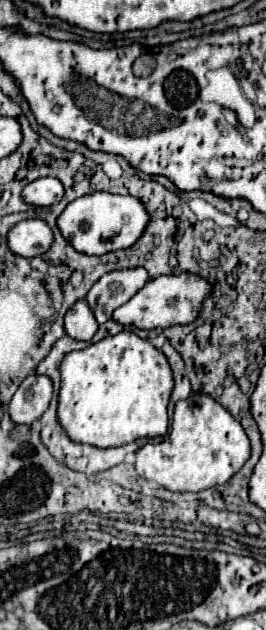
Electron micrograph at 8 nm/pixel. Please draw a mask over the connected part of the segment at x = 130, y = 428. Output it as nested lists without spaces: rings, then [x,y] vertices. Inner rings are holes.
[[[121,331],[63,357],[57,417],[73,441],[93,443],[95,447],[119,447],[139,437],[165,437],[169,425],[167,403],[171,389],[173,375],[165,355],[135,333]]]

